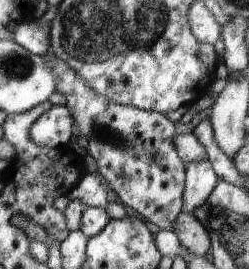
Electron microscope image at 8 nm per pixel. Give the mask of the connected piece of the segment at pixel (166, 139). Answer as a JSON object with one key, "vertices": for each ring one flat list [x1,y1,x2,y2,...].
{"vertices":[[54,53,42,58,56,77,56,91,65,99,79,137,87,137,88,154,95,159,98,172,117,193,123,206,133,214,140,214,153,228,173,231,177,216,183,212,186,178,184,161,174,144,178,132,173,123,165,114,109,101,93,91]]}

